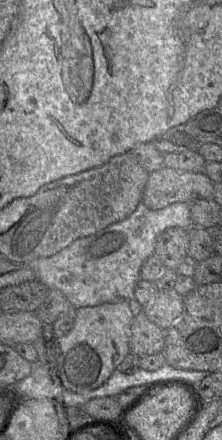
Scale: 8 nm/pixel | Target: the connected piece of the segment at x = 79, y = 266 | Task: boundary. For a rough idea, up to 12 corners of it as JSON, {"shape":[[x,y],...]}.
{"shape":[[189,203],[127,218],[26,264],[76,309],[134,304],[158,235]]}

